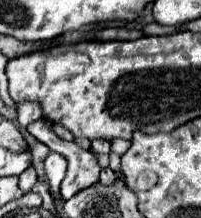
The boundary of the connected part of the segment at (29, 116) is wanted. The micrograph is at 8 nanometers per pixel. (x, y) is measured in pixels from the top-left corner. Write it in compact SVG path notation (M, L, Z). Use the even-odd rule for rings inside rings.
M19 103L17 105L17 113L19 113L19 123L23 127L27 127L29 123L33 123L37 119L43 119L41 107L37 103Z

